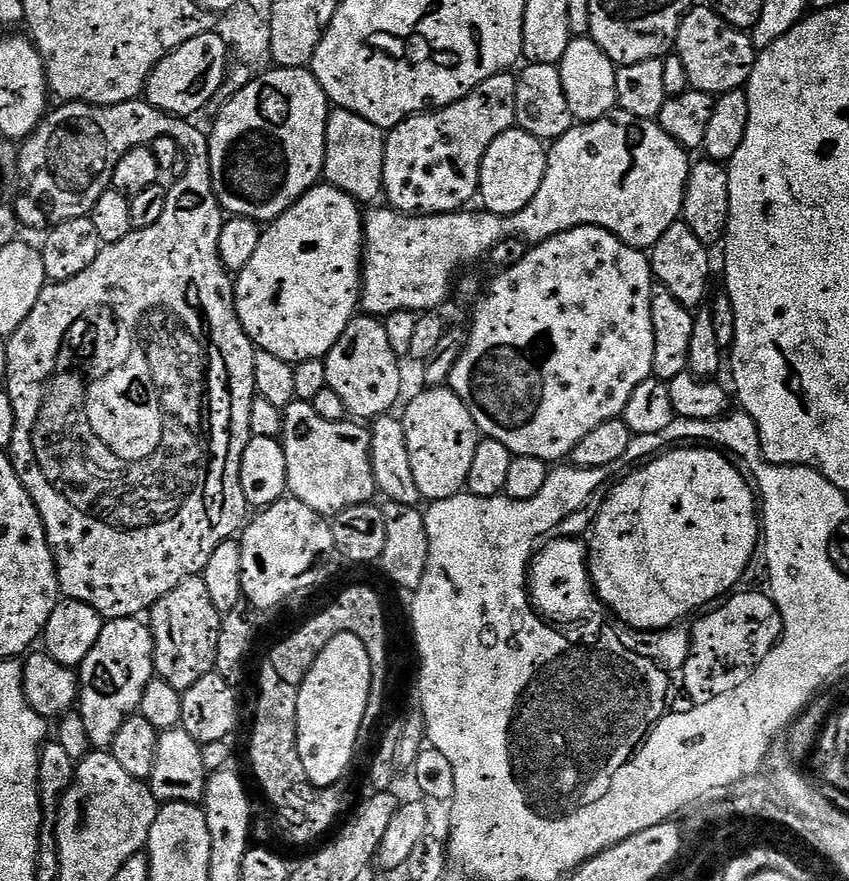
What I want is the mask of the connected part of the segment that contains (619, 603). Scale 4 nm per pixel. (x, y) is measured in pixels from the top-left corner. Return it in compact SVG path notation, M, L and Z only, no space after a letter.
M680 446L675 450L665 451L663 454L649 459L643 466L632 470L632 473L605 498L604 505L601 506L600 513L596 516L596 525L592 528L588 572L592 575L592 586L596 590L596 595L600 597L600 601L604 603L605 609L611 615L630 628L663 630L681 623L685 618L691 616L695 608L709 604L711 600L716 600L719 596L726 596L731 584L745 579L747 572L744 571L747 570L752 555L755 552L757 555L758 552L762 524L758 519L758 500L754 495L753 485L746 479L745 473L743 471L740 473L735 466L737 467L723 451L713 450L708 446Z

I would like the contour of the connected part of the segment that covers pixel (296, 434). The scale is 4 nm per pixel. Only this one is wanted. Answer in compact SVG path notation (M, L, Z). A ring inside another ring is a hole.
M298 399L283 409L283 413L282 443L291 499L310 506L310 510L325 518L350 506L370 504L377 499L378 489L372 469L372 434L363 423L326 422L326 418L318 418L311 403Z

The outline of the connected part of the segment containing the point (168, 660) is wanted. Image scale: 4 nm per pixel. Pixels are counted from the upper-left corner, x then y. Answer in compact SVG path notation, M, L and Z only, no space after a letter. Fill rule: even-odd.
M203 575L191 576L170 590L150 609L150 627L154 638L155 675L170 682L174 690L184 693L194 686L198 678L210 674L216 667L218 634L220 633L221 612L214 606L210 594L206 591Z

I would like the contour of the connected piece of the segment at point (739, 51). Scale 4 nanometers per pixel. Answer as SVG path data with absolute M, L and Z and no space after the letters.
M694 6L682 18L674 54L682 58L682 66L686 66L689 88L718 97L724 92L735 92L747 85L756 65L758 49L745 29L730 26L730 22L722 22L722 18L718 18L712 8Z

